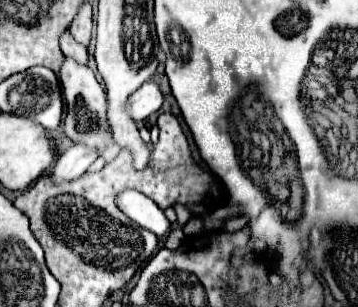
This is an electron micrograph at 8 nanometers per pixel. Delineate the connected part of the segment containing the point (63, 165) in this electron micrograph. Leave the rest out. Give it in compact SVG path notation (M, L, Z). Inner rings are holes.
M76 144L67 152L63 152L55 166L51 168L53 182L65 182L65 180L77 180L81 174L87 172L88 167L98 157L96 149L88 149L85 145Z

